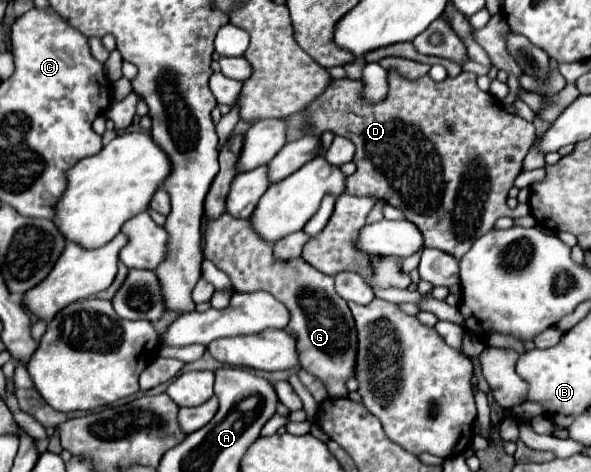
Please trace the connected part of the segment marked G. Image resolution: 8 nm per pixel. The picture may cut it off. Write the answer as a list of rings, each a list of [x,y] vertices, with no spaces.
[[[223,213],[221,217],[207,221],[205,227],[205,259],[213,261],[221,271],[225,271],[239,293],[253,293],[253,291],[267,291],[273,297],[277,297],[287,309],[289,309],[289,325],[287,329],[295,333],[297,337],[297,357],[299,365],[319,377],[329,393],[329,397],[347,397],[347,387],[345,381],[353,377],[355,373],[355,353],[357,353],[357,331],[353,323],[353,315],[347,307],[347,301],[341,299],[335,291],[333,277],[323,275],[309,263],[305,263],[301,257],[291,259],[291,261],[279,261],[273,255],[273,245],[267,243],[265,239],[259,239],[259,235],[253,231],[251,221],[247,219],[235,219],[229,213]]]

